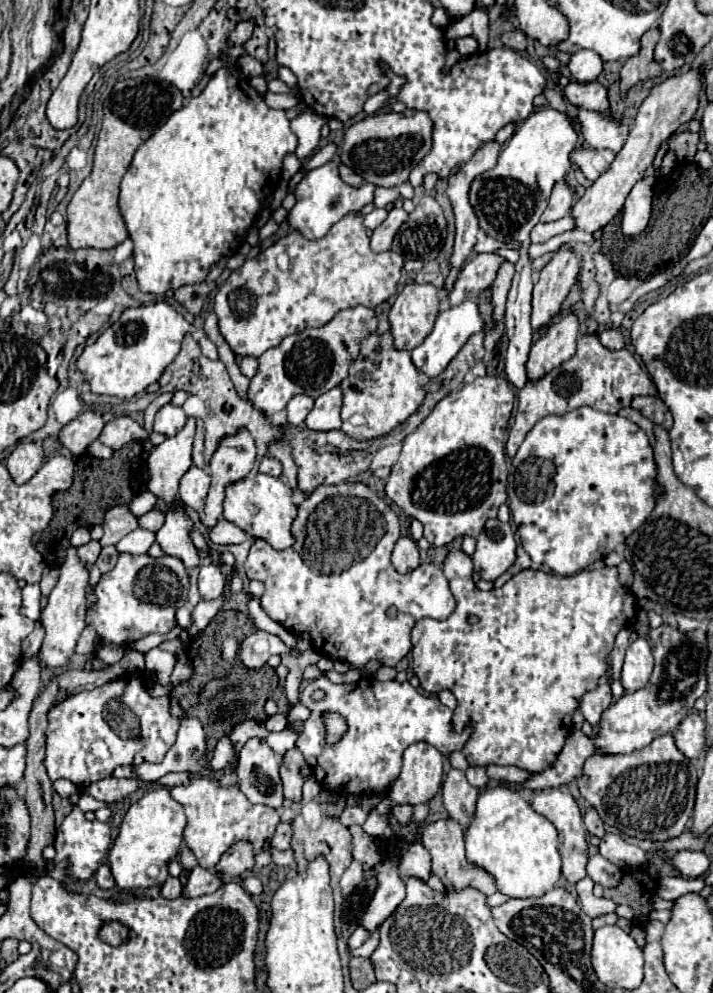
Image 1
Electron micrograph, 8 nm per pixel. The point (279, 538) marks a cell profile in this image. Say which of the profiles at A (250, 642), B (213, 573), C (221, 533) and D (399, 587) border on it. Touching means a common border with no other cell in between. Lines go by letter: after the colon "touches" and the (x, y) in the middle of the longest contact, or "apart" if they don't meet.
A: apart
B: apart
C: touches (235, 525)
D: touches (290, 530)

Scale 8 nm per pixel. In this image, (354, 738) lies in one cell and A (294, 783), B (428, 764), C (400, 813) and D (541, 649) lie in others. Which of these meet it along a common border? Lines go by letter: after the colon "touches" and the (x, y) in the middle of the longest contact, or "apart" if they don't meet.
A: touches (303, 756)
B: touches (405, 750)
C: apart
D: touches (466, 741)

